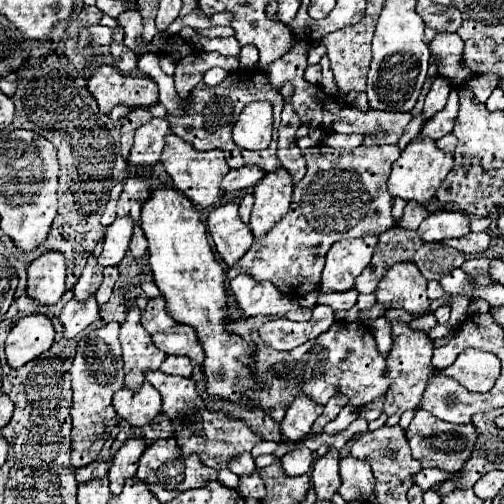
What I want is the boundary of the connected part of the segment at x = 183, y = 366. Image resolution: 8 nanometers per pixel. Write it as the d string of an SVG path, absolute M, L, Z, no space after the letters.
M167 356L159 370L165 374L175 374L175 376L191 376L193 364L191 360L187 360L187 356Z

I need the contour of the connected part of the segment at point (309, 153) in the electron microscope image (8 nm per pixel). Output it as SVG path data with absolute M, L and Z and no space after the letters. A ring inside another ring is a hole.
M317 144L305 150L307 174L297 182L291 208L263 238L255 238L247 254L231 268L229 278L237 274L251 274L255 280L271 280L279 292L301 298L317 290L325 254L333 242L345 236L381 234L399 224L407 230L417 230L421 220L429 216L425 206L409 202L405 214L395 220L391 216L393 198L387 192L387 178L391 164L399 158L397 146L359 146L355 150L335 150L327 144Z

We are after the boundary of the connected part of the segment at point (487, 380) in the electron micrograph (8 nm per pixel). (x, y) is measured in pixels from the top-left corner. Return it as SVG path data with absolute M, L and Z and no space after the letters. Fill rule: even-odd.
M467 348L442 374L461 382L469 392L487 392L499 378L499 368L495 354Z

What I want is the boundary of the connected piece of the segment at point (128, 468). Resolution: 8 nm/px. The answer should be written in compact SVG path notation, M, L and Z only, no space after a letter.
M131 438L127 440L119 452L113 456L113 464L109 468L109 486L111 492L117 496L123 490L123 484L127 478L133 478L137 472L137 462L145 450L145 440L143 438Z

